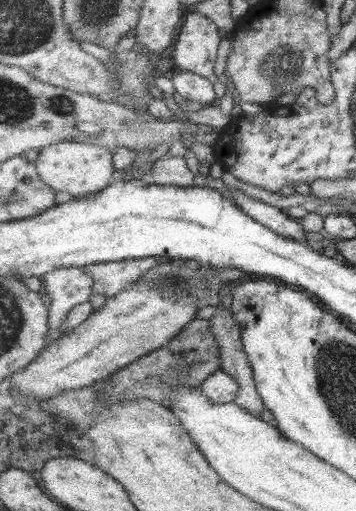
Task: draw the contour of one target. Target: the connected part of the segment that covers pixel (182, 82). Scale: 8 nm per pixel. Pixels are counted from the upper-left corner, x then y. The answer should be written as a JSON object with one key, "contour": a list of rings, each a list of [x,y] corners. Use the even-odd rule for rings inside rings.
{"contour":[[[173,68],[171,80],[174,89],[188,102],[200,102],[205,107],[215,104],[215,87],[202,75],[193,72],[183,72]]]}

